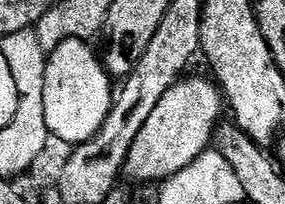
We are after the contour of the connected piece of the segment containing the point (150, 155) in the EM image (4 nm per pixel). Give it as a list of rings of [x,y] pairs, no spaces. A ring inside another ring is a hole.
[[[188,75],[180,78],[169,90],[165,98],[157,102],[153,114],[141,126],[141,134],[133,138],[133,146],[123,163],[122,175],[138,186],[152,182],[162,182],[173,174],[185,170],[203,152],[212,147],[215,128],[221,122],[219,116],[225,112],[225,96],[219,91],[218,83],[202,80],[199,76]]]

